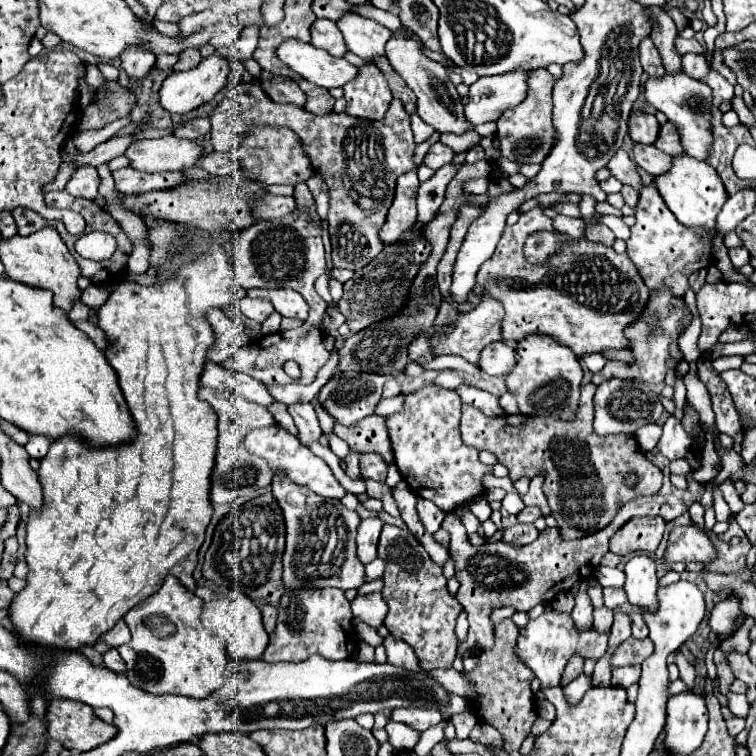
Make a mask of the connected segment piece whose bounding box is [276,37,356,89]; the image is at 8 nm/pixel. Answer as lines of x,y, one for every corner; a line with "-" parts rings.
284,39
276,47
278,59
288,65
292,71
302,75
314,85
320,87
342,87
356,75
356,67
346,59
332,57
328,51
304,43
300,39

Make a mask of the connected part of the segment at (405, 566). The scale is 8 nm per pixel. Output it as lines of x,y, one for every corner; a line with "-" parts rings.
396,525
382,527
378,557
386,563
382,597
388,605
388,615
384,619
384,627
392,637
406,641
414,649
422,669
450,669
456,659
458,637
454,629
456,619
462,613
462,605
448,593
442,567
428,557
422,543
408,529
400,529

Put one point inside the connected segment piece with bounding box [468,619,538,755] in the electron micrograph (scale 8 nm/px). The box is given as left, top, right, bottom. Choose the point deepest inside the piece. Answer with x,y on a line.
502,679

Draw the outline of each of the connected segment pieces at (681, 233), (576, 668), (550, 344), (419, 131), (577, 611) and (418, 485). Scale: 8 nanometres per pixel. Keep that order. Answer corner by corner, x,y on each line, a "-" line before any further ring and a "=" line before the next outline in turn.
654,185
640,189
640,199
636,205
636,225
632,225
630,231
632,235
626,241
626,253
650,289
660,289
660,285
668,285
674,293
680,293
682,297
688,289
688,277
694,271
708,269
714,263
712,233
702,227
682,225
666,207
=
574,653
574,657
568,661
568,665
566,665
566,669
564,669
562,687
568,685
572,679
576,679
576,677
582,673
582,667
584,667
584,659
582,659
578,653
=
528,337
516,345
518,363
506,377
508,391
516,397
518,409
524,415
546,415
562,421
572,421
578,413
582,367
578,357
566,345
556,345
552,337
=
412,113
410,119
412,119
412,131
414,131
414,139
416,139
416,143
426,141
426,139
434,133
434,129
432,129
430,125
426,125
426,123
418,117
418,113
=
580,581
580,585
576,589
572,589
572,593
576,597
576,607
572,611
572,619
574,619
576,627
582,629
582,631
590,629
590,625
592,625
592,611
594,611
586,589
588,589
586,581
=
426,385
424,389
406,395
404,411
390,415
386,421
394,463
400,469
404,481
414,493
434,501
446,513
480,497
484,493
482,475
492,471
492,467
478,461
478,449
464,445
460,439
460,405
462,401
456,391
442,389
438,385

